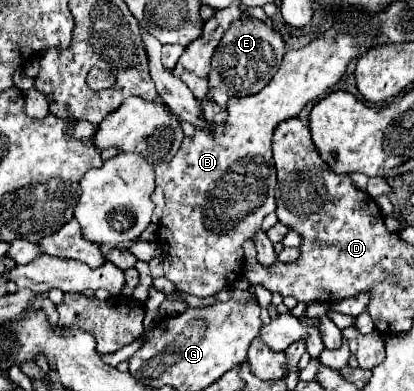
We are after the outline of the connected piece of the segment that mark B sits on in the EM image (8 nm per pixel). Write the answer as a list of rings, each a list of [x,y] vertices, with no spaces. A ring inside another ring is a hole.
[[[334,25],[310,45],[288,51],[282,61],[284,65],[280,65],[278,73],[260,93],[248,97],[232,97],[228,101],[228,123],[214,125],[206,121],[210,129],[198,127],[194,137],[184,137],[182,147],[170,163],[156,167],[156,185],[164,189],[166,197],[158,229],[158,245],[162,251],[164,277],[172,281],[178,291],[186,291],[196,297],[210,297],[226,289],[238,277],[244,265],[242,243],[254,237],[254,233],[262,229],[264,217],[276,209],[276,167],[272,163],[270,147],[276,125],[284,119],[296,117],[308,101],[318,99],[324,91],[336,85],[342,79],[350,59],[360,57],[368,47],[370,41],[366,41],[364,37],[356,33],[344,33],[342,25]]]

